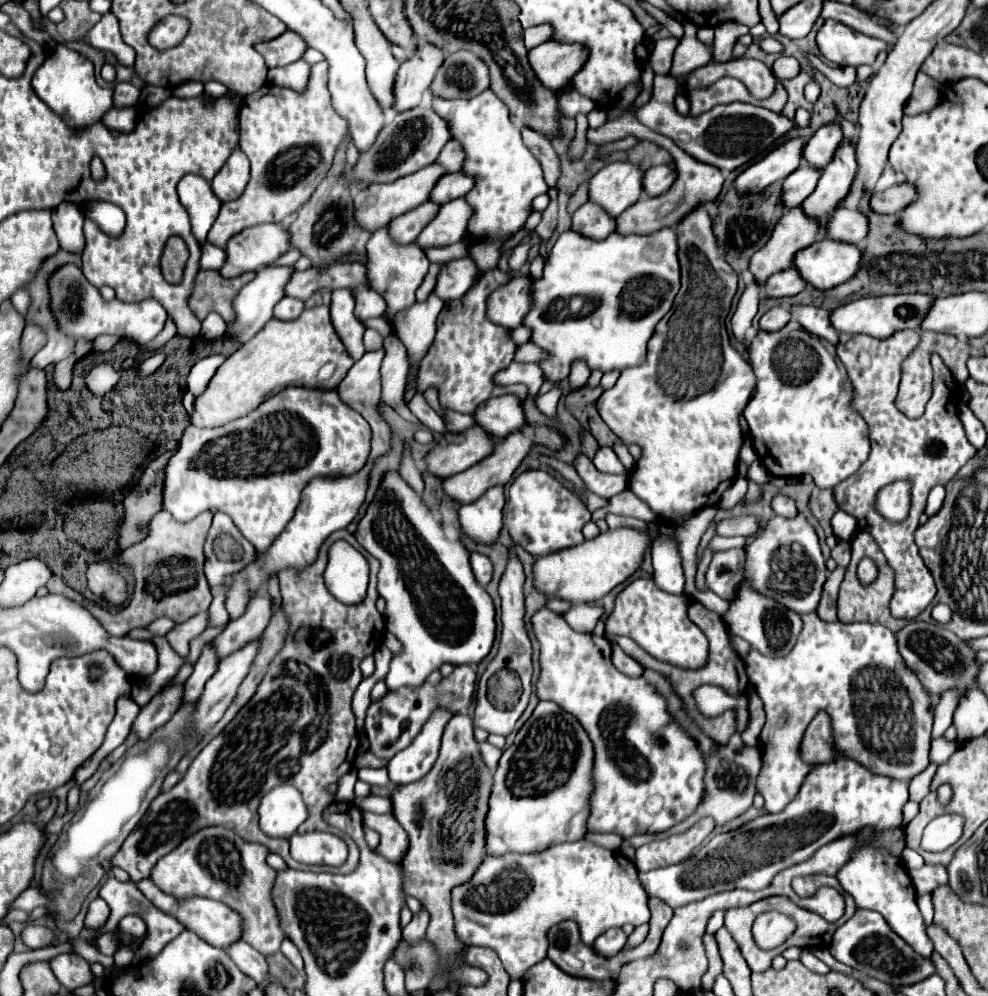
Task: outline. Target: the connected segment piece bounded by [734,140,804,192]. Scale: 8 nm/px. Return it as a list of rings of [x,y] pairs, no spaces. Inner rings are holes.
[[[788,140],[780,144],[760,162],[748,166],[734,180],[734,188],[738,188],[738,192],[762,192],[762,188],[784,180],[790,172],[798,168],[802,158],[802,146],[802,140]]]

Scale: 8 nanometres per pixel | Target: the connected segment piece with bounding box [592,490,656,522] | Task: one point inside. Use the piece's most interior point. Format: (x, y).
(627, 503)

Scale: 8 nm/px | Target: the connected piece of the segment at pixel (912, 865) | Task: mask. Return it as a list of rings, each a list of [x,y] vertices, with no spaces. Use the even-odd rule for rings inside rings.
[[[906,848],[906,850],[904,850],[902,860],[908,871],[922,868],[922,866],[925,864],[924,858],[922,858],[922,856],[920,856],[916,850],[912,850],[912,848]]]

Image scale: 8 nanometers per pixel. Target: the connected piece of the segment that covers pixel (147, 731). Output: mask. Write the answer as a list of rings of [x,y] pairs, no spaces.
[[[182,684],[158,692],[146,706],[140,708],[136,720],[132,722],[130,734],[136,734],[138,740],[148,740],[150,734],[162,728],[172,718],[172,714],[180,708],[178,706],[180,698],[182,698]]]

